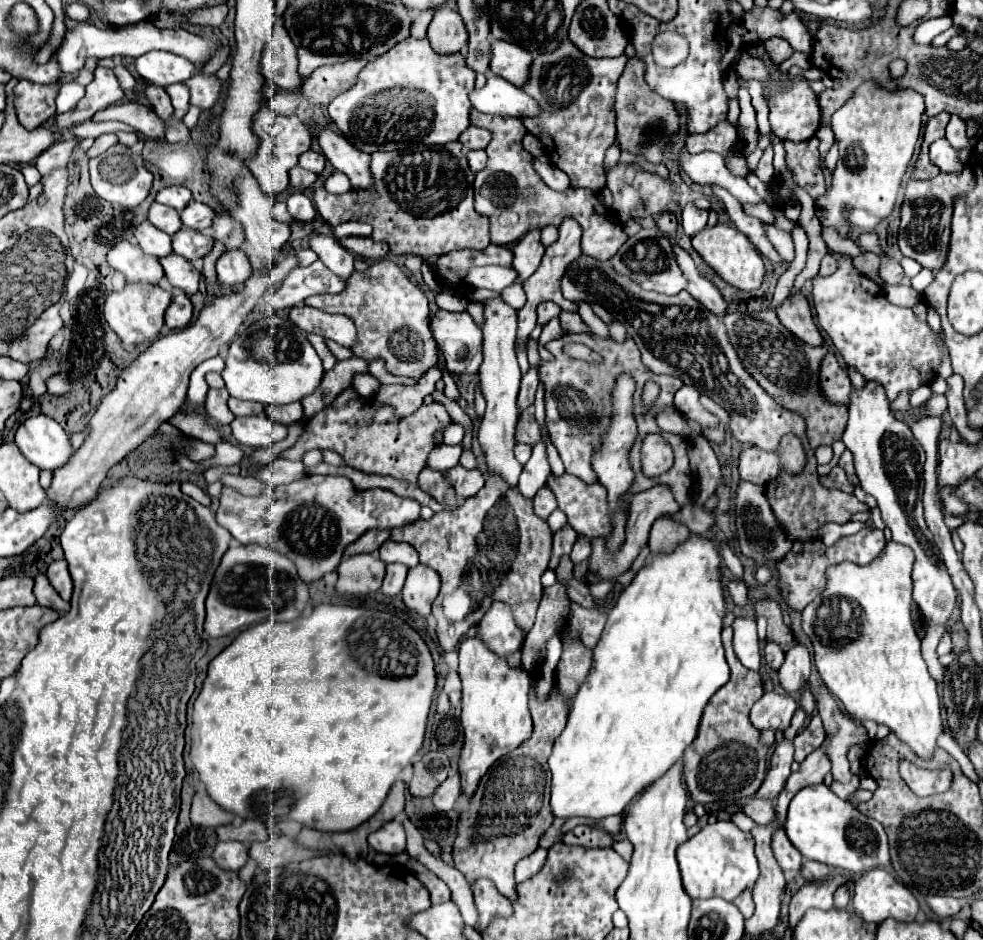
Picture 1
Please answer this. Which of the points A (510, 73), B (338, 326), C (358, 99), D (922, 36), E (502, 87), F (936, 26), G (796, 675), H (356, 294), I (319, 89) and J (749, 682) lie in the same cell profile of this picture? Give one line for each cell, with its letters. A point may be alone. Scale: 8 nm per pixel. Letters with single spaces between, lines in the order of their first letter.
A
B
C
D F
E
G
H
I
J

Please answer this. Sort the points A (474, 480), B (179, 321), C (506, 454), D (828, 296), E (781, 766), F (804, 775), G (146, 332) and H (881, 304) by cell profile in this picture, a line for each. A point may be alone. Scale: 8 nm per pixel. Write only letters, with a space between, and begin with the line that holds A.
A
B
C
D H
E
F
G

